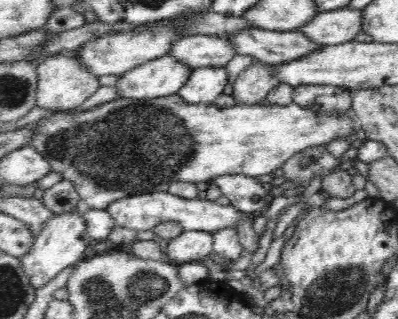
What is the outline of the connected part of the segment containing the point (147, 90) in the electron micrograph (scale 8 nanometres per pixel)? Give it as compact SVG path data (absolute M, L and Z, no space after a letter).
M167 54L124 72L117 83L117 93L119 99L170 96L187 84L191 74L193 68Z

